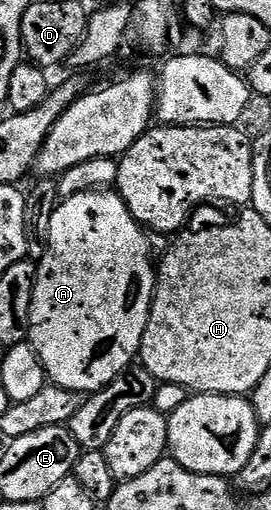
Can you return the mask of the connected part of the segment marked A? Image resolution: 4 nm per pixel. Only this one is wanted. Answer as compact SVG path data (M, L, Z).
M114 190L77 193L62 200L52 213L46 251L37 263L29 309L27 339L54 386L94 393L109 386L136 362L151 316L157 267L147 244L147 231L129 213Z

